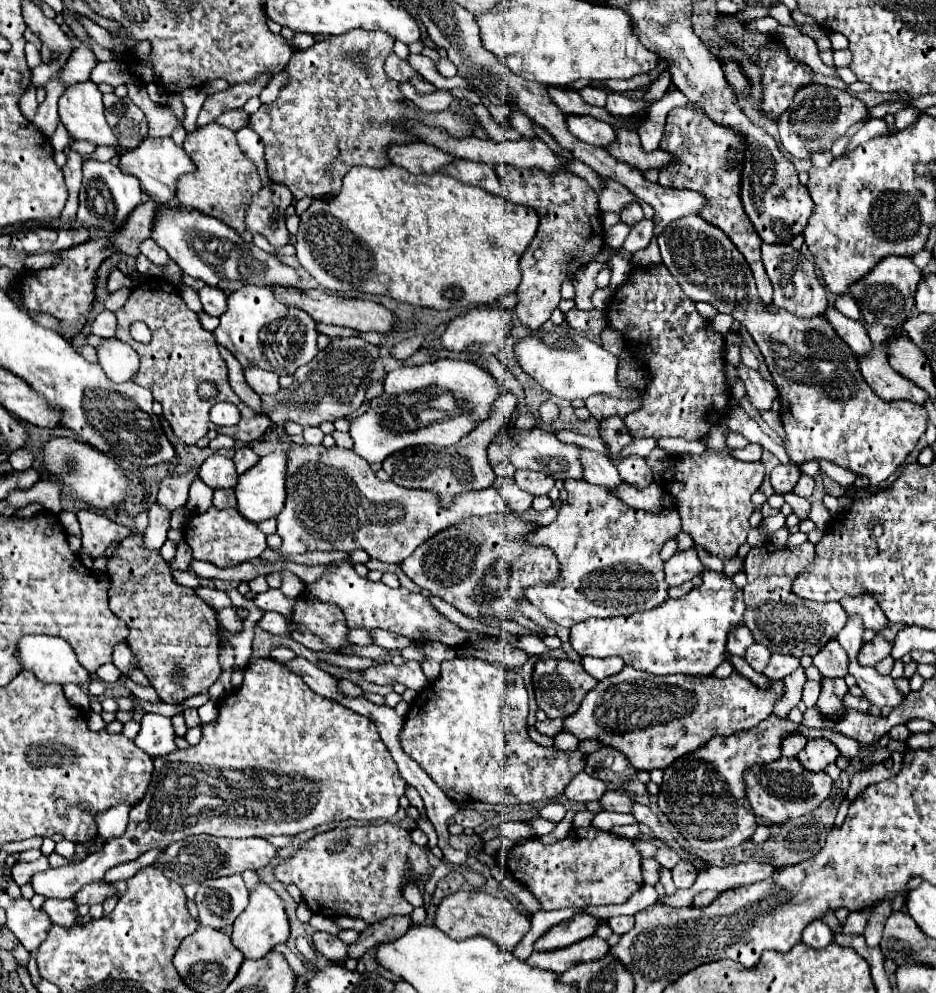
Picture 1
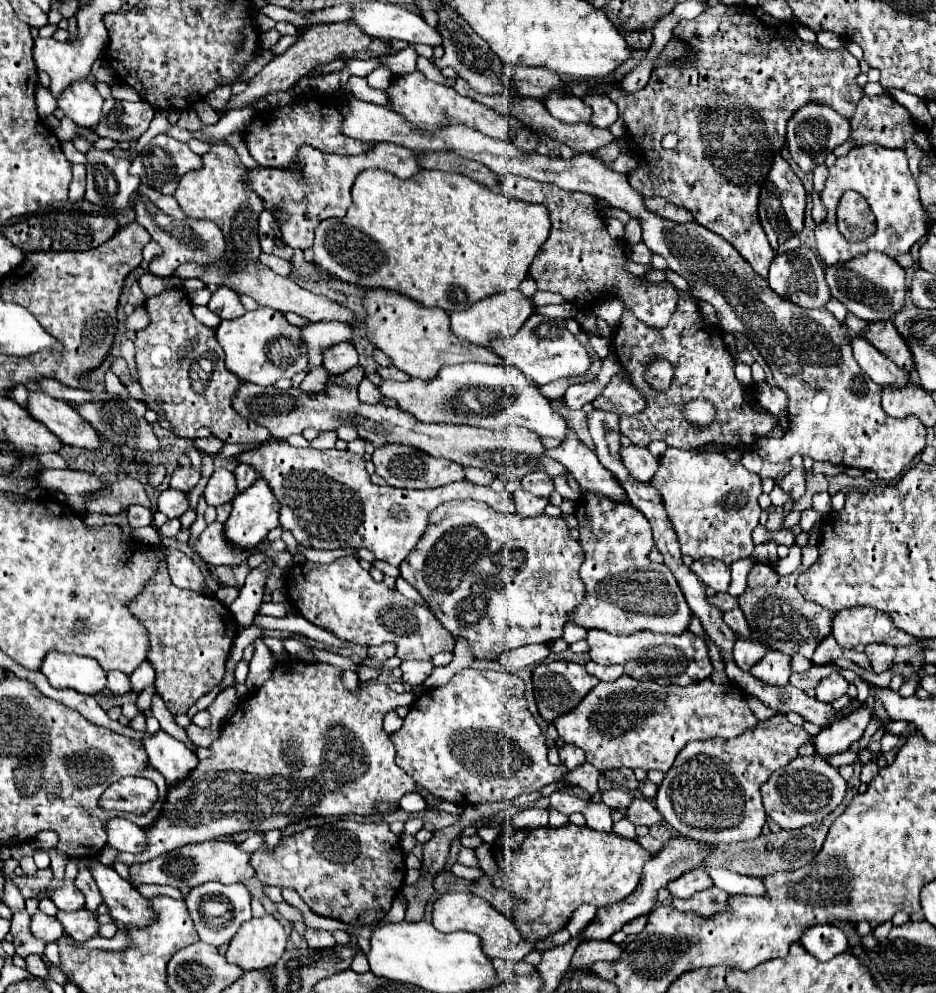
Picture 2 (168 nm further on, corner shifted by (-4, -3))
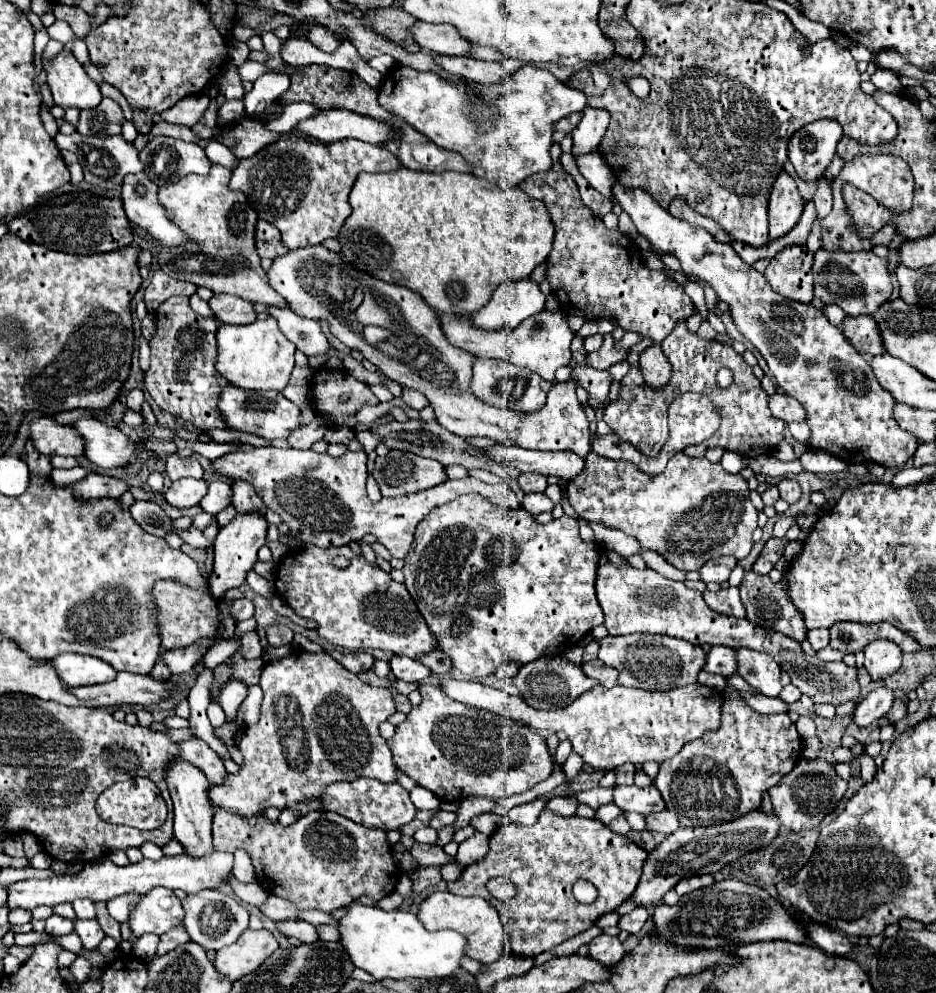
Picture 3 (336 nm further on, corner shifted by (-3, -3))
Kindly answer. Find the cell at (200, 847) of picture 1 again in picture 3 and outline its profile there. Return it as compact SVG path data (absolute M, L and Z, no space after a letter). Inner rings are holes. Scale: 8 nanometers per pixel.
M213 850L205 856L191 858L189 854L179 854L179 856L163 856L161 860L149 860L143 858L141 862L129 864L125 868L115 866L109 858L99 858L83 866L79 874L63 874L63 876L53 876L45 880L21 880L15 884L9 884L9 898L7 898L7 908L27 908L33 910L35 906L55 906L61 902L73 902L75 898L89 898L93 902L103 900L109 902L111 898L117 898L121 894L145 894L155 886L165 886L169 890L181 888L183 892L199 892L203 888L219 888L221 884L231 878L231 868L233 868L233 854L229 852L219 852Z

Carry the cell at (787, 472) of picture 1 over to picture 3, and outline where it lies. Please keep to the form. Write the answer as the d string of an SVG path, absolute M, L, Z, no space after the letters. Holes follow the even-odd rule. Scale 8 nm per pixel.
M781 478L781 480L777 482L777 488L779 488L779 492L781 492L781 498L783 498L787 504L793 504L793 502L797 502L797 500L801 498L801 488L799 488L799 484L797 484L795 480L791 480L791 478Z

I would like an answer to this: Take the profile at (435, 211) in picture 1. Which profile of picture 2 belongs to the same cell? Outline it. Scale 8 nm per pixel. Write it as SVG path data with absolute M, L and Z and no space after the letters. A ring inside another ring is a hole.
M364 170L354 182L348 214L344 218L328 218L316 228L314 264L348 284L390 288L422 306L462 312L486 296L518 288L548 234L550 218L546 206L528 204L504 192L492 192L462 174L420 170L408 180L398 180L384 170Z

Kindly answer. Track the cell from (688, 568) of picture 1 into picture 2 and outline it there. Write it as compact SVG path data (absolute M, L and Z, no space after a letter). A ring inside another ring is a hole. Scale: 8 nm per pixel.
M702 558L696 560L692 566L692 572L698 574L698 578L714 588L716 592L726 592L730 586L730 566L720 562L720 560L712 560L712 558Z

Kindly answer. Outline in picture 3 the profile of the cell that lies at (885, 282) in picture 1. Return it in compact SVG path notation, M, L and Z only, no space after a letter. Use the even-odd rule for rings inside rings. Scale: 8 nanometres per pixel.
M815 252L815 296L825 304L837 304L849 316L875 314L875 310L891 298L893 284L887 270L887 262L873 252Z

